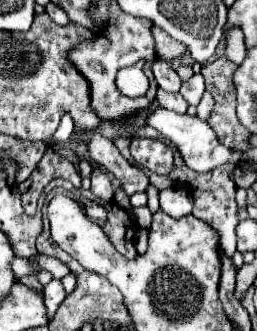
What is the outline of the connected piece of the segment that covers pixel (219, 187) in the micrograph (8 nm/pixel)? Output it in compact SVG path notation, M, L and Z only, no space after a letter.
M176 150L174 152L174 166L169 175L150 175L150 181L156 189L166 189L166 187L172 187L172 185L186 185L190 191L192 191L192 197L194 197L194 209L192 209L192 215L196 219L202 219L206 221L208 225L212 225L218 235L220 235L220 245L224 249L224 253L228 257L234 255L236 251L236 185L232 181L232 169L236 165L224 165L224 167L218 167L216 171L210 171L210 173L204 173L204 175L198 175L194 173L183 161L180 152Z

